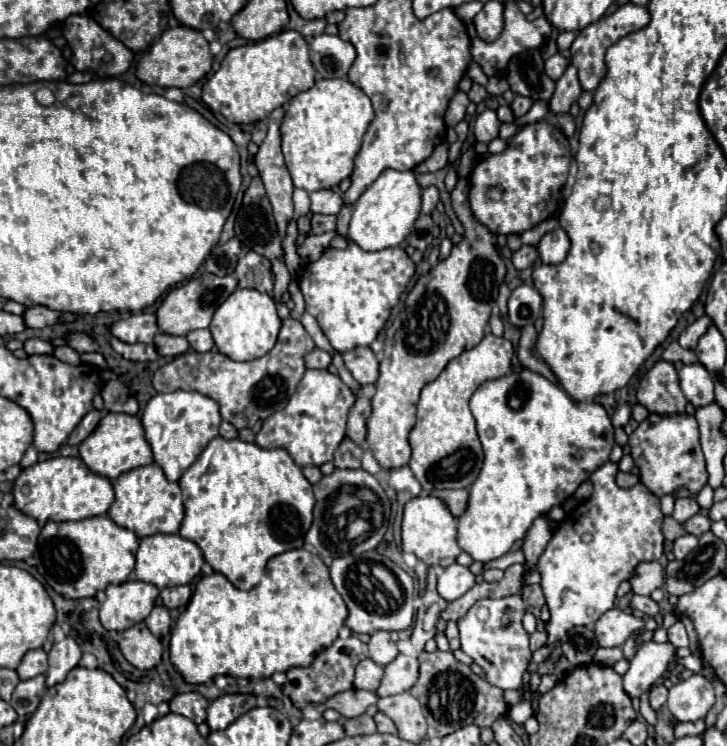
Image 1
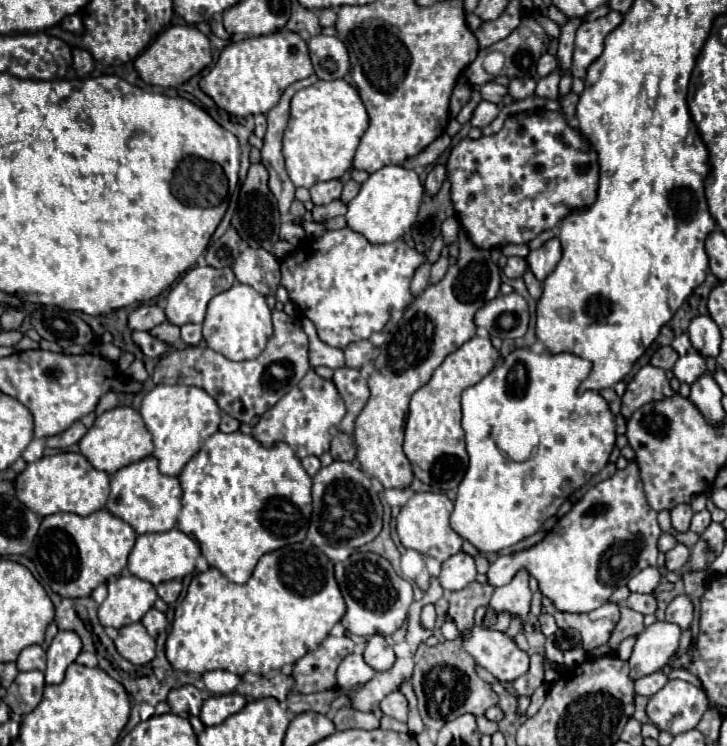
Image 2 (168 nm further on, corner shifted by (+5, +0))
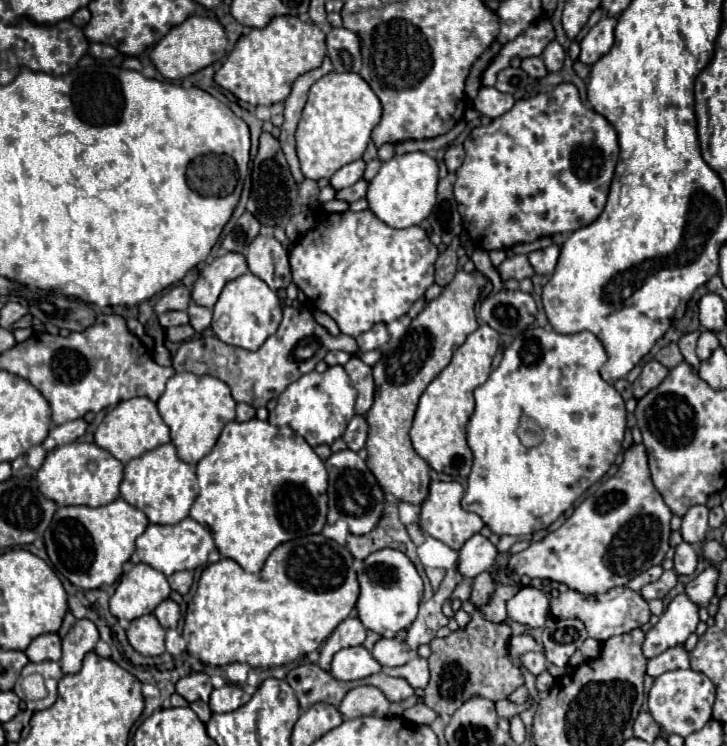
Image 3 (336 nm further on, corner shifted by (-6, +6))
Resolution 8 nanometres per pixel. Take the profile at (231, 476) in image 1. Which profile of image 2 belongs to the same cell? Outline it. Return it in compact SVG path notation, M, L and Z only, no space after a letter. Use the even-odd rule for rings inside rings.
M217 431L183 467L177 479L183 489L183 509L179 513L177 529L191 535L199 543L201 555L207 559L209 567L219 569L233 583L243 585L265 553L299 543L307 535L311 517L311 477L287 443L263 447L251 435L243 435L241 431L229 435Z

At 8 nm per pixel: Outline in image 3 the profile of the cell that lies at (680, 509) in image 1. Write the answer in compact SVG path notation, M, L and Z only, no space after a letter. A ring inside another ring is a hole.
M694 505L688 509L688 513L682 519L682 537L690 545L698 545L706 539L708 533L708 507L706 505Z

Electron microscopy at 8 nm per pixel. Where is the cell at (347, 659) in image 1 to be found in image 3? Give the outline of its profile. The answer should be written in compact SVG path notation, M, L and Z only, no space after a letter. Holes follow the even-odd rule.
M344 619L334 631L332 635L326 639L326 643L320 647L320 661L318 665L322 669L330 669L330 661L334 657L336 651L340 651L342 647L354 647L354 645L362 645L366 639L366 627L358 621L358 619Z

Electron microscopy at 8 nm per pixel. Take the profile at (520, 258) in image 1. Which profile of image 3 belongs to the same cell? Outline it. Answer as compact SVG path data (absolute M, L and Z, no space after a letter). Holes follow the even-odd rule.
M514 255L514 257L504 259L504 261L498 265L498 273L500 273L502 281L508 281L508 279L522 281L522 279L526 279L526 277L532 277L532 275L534 275L534 269L532 269L532 265L528 263L528 257L526 257L526 255Z

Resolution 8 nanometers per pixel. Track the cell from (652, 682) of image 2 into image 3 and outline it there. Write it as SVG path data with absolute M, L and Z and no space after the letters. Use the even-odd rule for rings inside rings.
M684 645L670 647L664 653L648 659L648 675L658 677L668 669L688 669L688 651L684 649Z

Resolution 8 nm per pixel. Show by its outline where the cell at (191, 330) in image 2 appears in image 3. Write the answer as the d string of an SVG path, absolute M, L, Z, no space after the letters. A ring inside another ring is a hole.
M190 303L190 307L186 309L188 317L190 317L190 325L196 329L196 333L202 333L210 327L212 323L212 311L198 305L198 303Z

